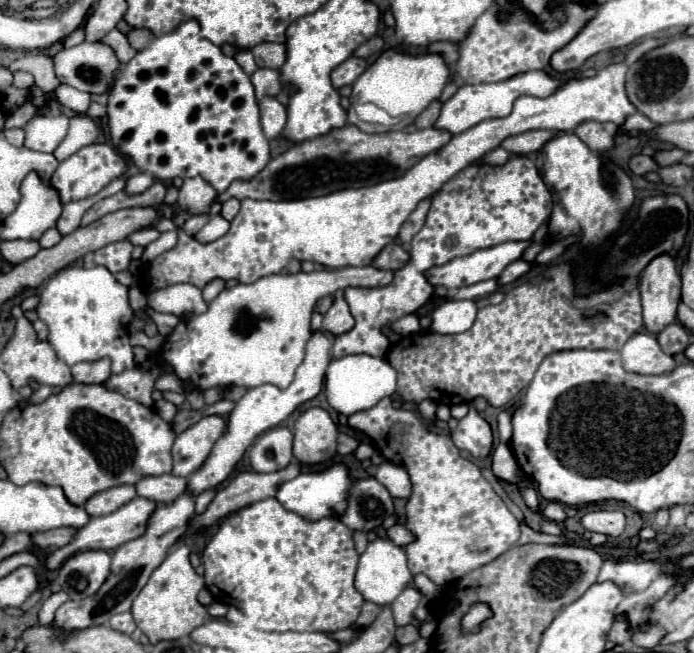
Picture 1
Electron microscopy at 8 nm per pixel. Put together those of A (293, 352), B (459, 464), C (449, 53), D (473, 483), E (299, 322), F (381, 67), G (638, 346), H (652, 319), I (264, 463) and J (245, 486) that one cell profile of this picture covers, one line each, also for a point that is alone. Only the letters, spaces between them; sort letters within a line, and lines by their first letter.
A E
B D
C
F
G
H
I
J

